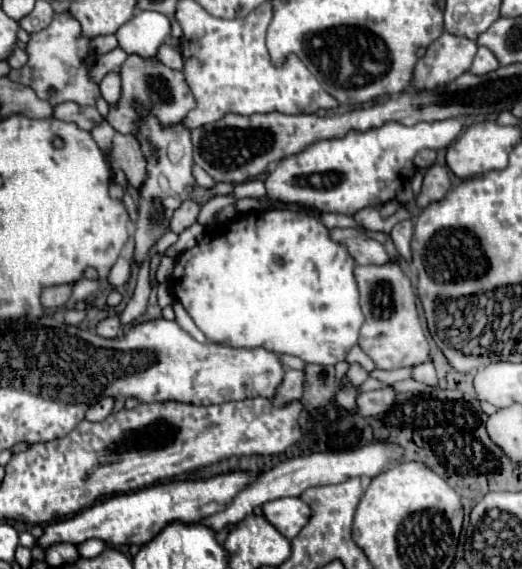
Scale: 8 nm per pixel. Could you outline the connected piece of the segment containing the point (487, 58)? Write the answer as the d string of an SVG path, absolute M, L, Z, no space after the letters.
M479 47L469 71L475 75L485 75L489 71L495 71L497 67L499 67L499 61L495 59L495 55L487 47Z

